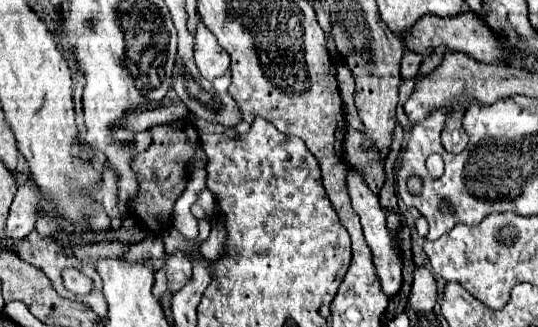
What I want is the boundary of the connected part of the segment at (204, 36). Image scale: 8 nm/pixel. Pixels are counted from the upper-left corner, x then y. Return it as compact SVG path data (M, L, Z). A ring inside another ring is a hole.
M203 24L197 26L195 34L195 64L207 80L223 76L229 70L229 54L215 42L215 36Z

